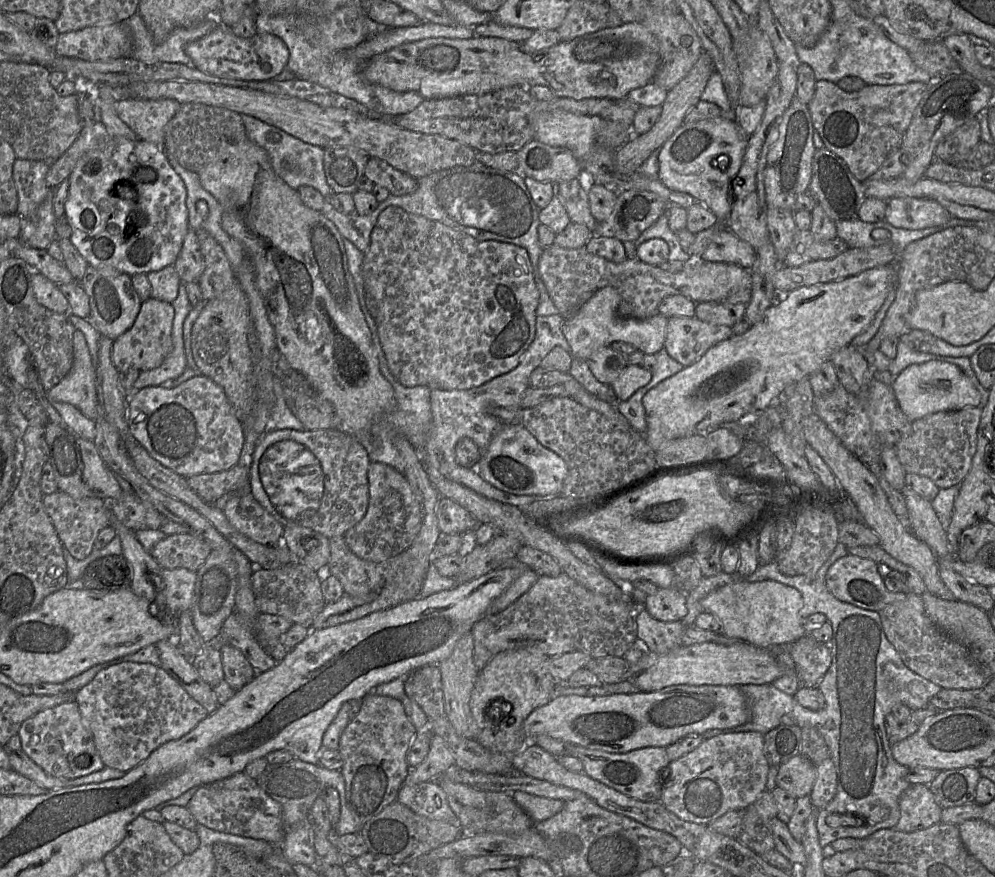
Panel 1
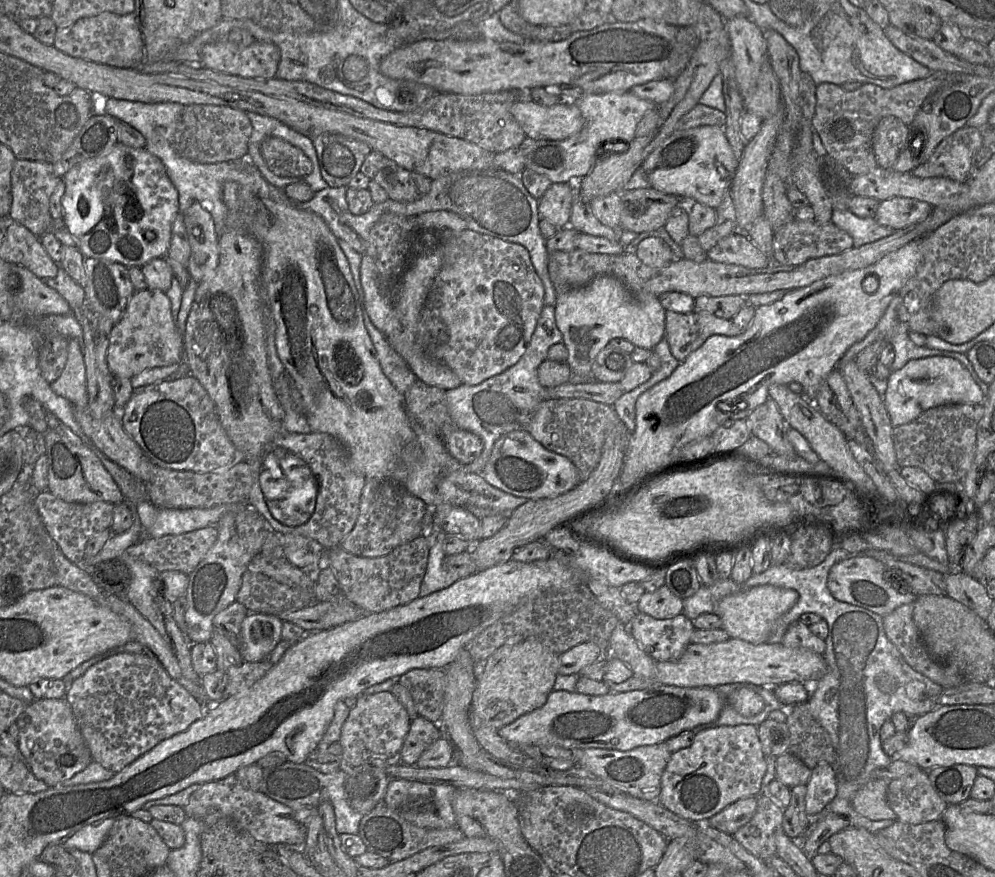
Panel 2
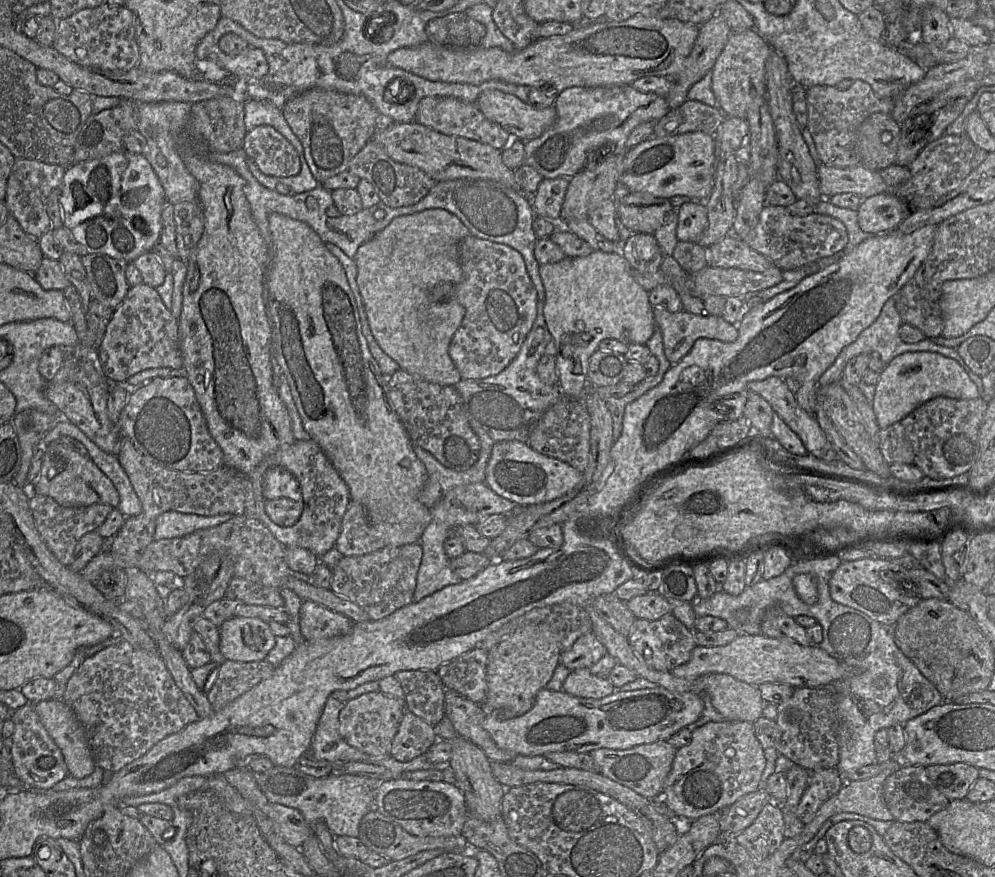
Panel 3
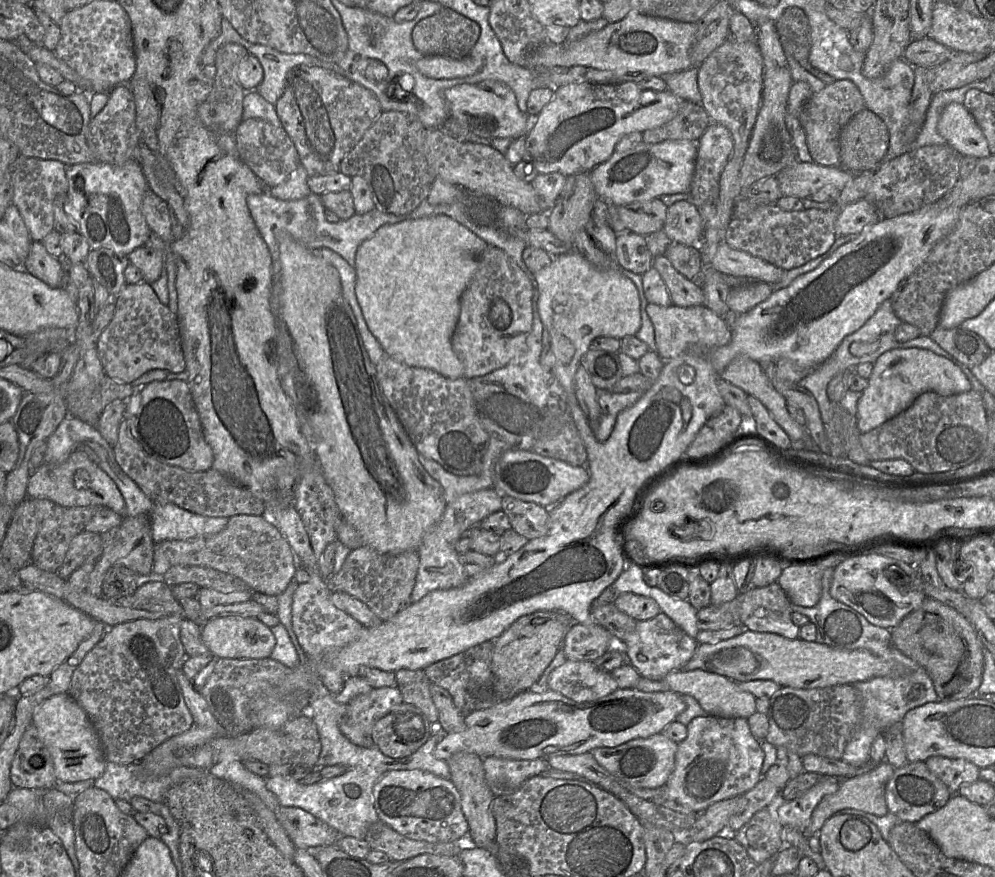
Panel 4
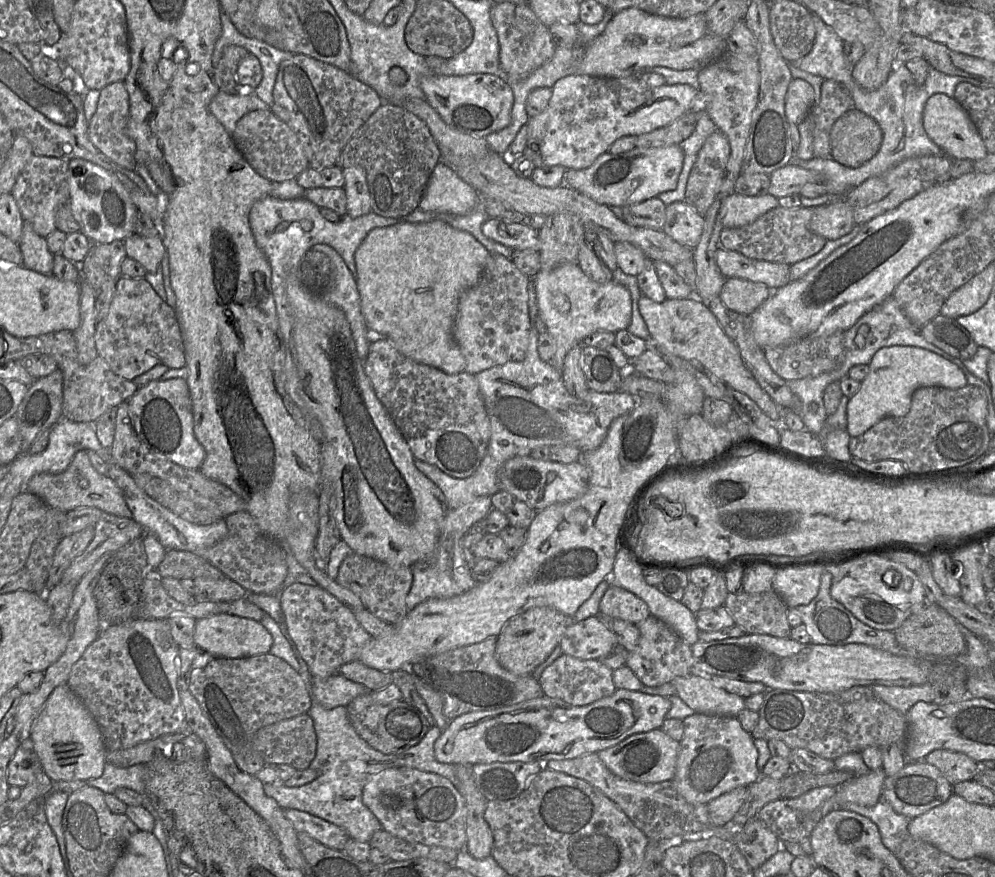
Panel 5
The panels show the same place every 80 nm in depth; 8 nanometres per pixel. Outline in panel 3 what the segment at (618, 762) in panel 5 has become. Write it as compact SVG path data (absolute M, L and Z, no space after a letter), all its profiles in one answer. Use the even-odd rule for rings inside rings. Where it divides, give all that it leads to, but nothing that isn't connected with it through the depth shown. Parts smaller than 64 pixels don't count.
M666 740L636 745L624 750L599 748L589 752L600 768L600 773L622 784L647 799L662 797L665 779L675 758L677 749Z

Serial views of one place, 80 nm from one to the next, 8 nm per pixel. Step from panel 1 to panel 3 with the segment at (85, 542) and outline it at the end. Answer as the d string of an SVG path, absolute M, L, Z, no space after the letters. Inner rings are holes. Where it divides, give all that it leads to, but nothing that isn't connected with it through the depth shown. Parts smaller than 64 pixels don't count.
M32 495L29 506L37 530L57 560L64 566L70 566L78 541L88 532L95 531L103 524L113 507L108 504L93 504L83 507L64 507L48 496Z

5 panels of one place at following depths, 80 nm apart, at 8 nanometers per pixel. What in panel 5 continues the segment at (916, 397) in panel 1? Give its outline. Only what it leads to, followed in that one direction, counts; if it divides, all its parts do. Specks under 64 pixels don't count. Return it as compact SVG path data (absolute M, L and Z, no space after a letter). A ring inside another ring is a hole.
M890 346L878 350L869 364L869 373L859 391L847 404L847 431L858 437L885 417L905 416L913 393L922 387L937 386L959 389L968 384L962 370L949 360L929 350L915 346Z

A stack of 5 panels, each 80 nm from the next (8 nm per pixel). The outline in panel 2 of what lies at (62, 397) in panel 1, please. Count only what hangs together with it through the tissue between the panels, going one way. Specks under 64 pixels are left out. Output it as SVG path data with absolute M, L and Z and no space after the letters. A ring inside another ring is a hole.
M70 339L65 367L57 380L50 384L52 390L68 399L74 408L88 408L86 367L81 343Z

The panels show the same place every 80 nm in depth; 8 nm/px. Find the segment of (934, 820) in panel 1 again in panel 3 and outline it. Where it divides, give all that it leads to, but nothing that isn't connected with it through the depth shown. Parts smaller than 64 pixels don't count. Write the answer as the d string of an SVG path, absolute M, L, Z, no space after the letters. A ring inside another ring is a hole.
M906 764L890 775L884 783L883 795L885 803L895 821L927 822L935 813L943 810L949 800L931 782L926 767Z

